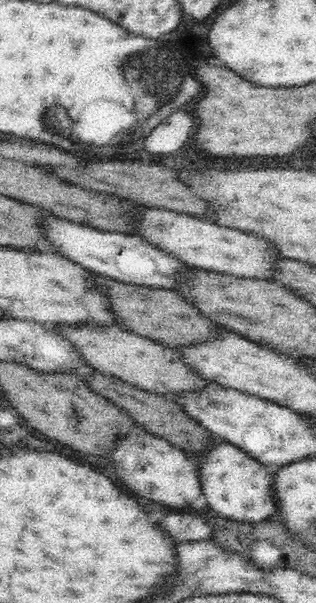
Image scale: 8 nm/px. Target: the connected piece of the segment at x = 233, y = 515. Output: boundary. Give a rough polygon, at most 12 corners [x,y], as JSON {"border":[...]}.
{"border":[[219,440],[199,456],[213,514],[257,524],[282,510],[274,467]]}

